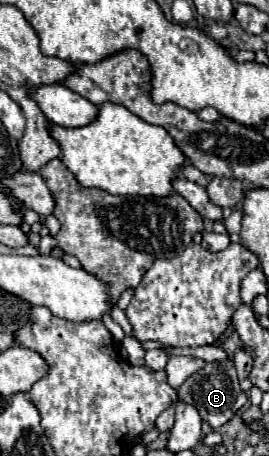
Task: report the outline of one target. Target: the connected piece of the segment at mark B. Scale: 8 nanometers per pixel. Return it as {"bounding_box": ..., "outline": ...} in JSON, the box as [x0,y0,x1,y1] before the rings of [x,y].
{"bounding_box":[156,358,248,432],"outline":[[[224,358],[220,362],[210,362],[204,368],[200,368],[200,372],[194,372],[192,376],[188,376],[188,380],[178,388],[178,400],[170,404],[170,408],[166,408],[158,420],[156,420],[156,428],[160,432],[168,432],[174,426],[174,412],[176,412],[176,404],[184,400],[184,404],[192,404],[204,422],[208,422],[212,428],[220,428],[222,424],[226,424],[228,420],[234,418],[234,414],[238,410],[242,410],[248,402],[248,392],[244,392],[240,388],[240,380],[236,374],[236,366],[232,362],[232,358]]]}

